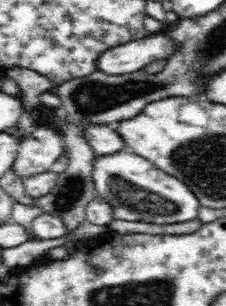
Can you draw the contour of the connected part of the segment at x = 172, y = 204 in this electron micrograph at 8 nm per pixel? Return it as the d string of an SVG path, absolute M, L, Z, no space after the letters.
M127 148L107 155L95 155L92 180L97 196L109 203L112 216L116 220L128 220L130 222L149 222L154 224L174 224L196 219L198 216L198 200L196 196L180 182L180 180L159 170L155 164L137 155Z

